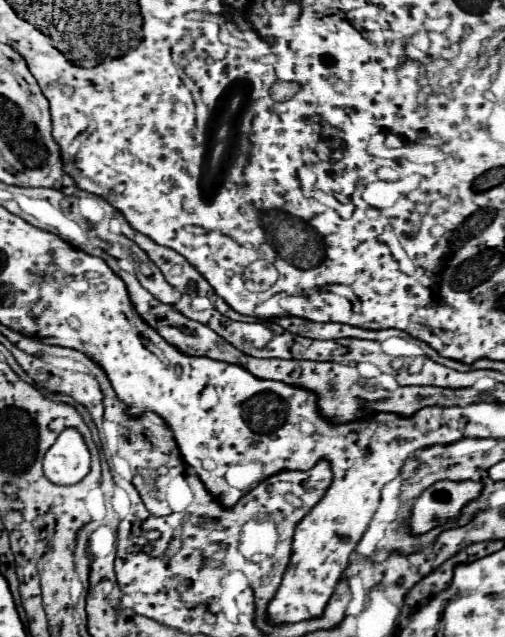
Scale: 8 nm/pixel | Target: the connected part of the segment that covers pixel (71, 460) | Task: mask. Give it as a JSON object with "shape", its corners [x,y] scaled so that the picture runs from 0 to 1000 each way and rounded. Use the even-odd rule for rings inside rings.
{"shape":[[[131,670],[103,699],[103,711],[87,714],[87,746],[111,761],[143,761],[154,758],[174,739],[174,702],[147,670]]]}

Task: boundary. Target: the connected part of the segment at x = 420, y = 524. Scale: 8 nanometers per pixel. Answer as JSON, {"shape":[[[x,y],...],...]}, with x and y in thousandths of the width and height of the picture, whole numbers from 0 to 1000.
{"shape":[[[935,754],[867,755],[851,761],[828,780],[824,799],[816,799],[812,812],[816,837],[844,837],[859,824],[899,815],[931,783],[943,783],[950,777],[950,771],[954,758]]]}

